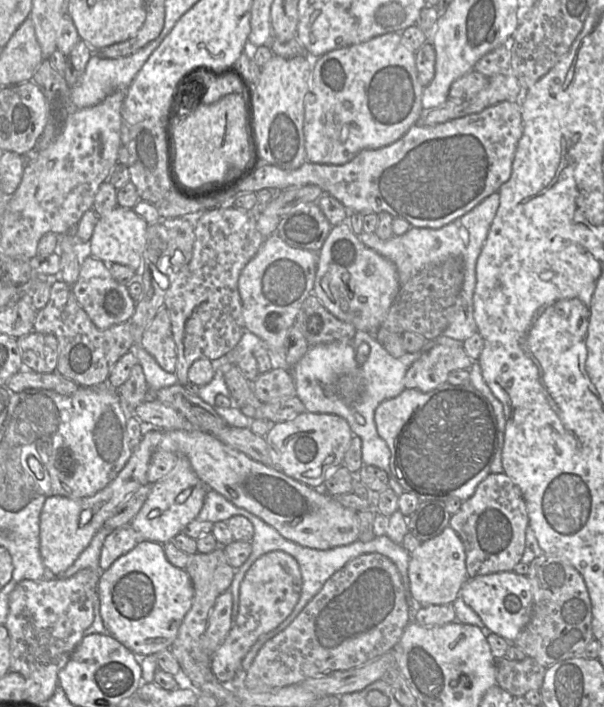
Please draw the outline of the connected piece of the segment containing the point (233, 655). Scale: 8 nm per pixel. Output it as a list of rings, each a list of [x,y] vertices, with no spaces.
[[[271,551],[258,558],[240,584],[236,619],[221,646],[211,656],[211,670],[221,683],[230,682],[260,636],[277,628],[295,608],[302,590],[298,562],[283,551]]]

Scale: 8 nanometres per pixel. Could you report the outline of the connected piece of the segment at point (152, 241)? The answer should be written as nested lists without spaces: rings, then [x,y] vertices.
[[[182,217],[162,218],[149,224],[148,247],[155,246],[156,269],[167,275],[169,286],[190,262],[195,242],[194,222]]]

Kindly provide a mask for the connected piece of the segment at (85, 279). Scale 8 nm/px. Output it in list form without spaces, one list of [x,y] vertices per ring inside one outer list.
[[[93,256],[87,257],[80,265],[79,276],[72,286],[72,291],[78,303],[99,329],[128,322],[135,310],[136,302],[129,295],[127,286],[117,282],[108,266]]]

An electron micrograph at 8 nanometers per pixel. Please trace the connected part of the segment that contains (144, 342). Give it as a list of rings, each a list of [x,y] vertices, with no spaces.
[[[163,306],[142,335],[141,346],[168,373],[175,373],[177,350],[173,339],[171,320]]]

